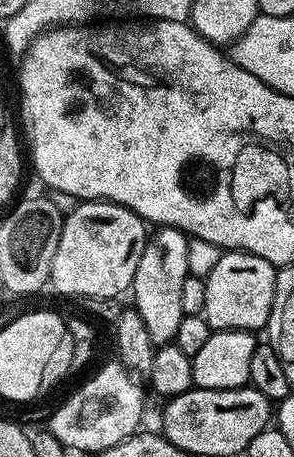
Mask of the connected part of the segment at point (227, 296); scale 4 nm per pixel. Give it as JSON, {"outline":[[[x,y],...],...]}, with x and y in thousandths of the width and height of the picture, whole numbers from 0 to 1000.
{"outline":[[[779,547],[752,556],[711,604],[694,606],[701,665],[690,689],[711,716],[745,726],[827,722],[871,729],[874,718],[898,720],[912,711],[935,652],[942,597],[935,580],[850,551]]]}

